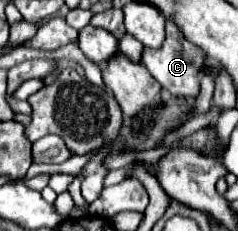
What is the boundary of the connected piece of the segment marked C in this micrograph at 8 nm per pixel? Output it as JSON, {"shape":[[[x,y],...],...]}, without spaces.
{"shape":[[[172,18],[166,20],[166,40],[162,48],[158,50],[146,48],[142,56],[142,64],[162,84],[164,90],[168,90],[174,98],[190,98],[190,100],[200,96],[200,72],[204,62],[206,62],[206,52],[200,46],[194,46],[190,40],[186,40],[182,36],[182,30]]]}

